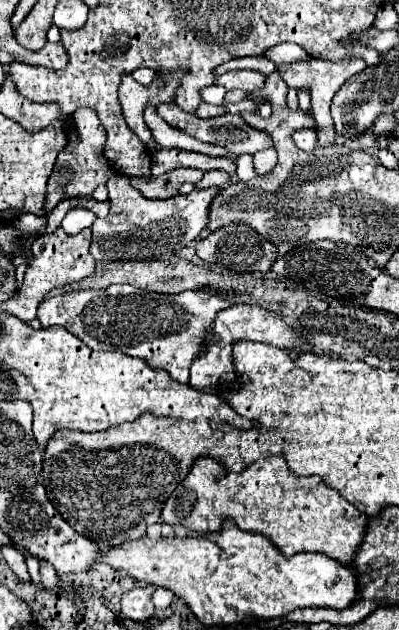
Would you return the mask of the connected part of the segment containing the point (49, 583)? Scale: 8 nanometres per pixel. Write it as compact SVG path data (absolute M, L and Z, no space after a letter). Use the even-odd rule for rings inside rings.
M47 561L41 563L41 581L43 581L45 589L49 589L53 593L59 593L59 589L61 589L59 587L59 575L55 573L55 569Z

